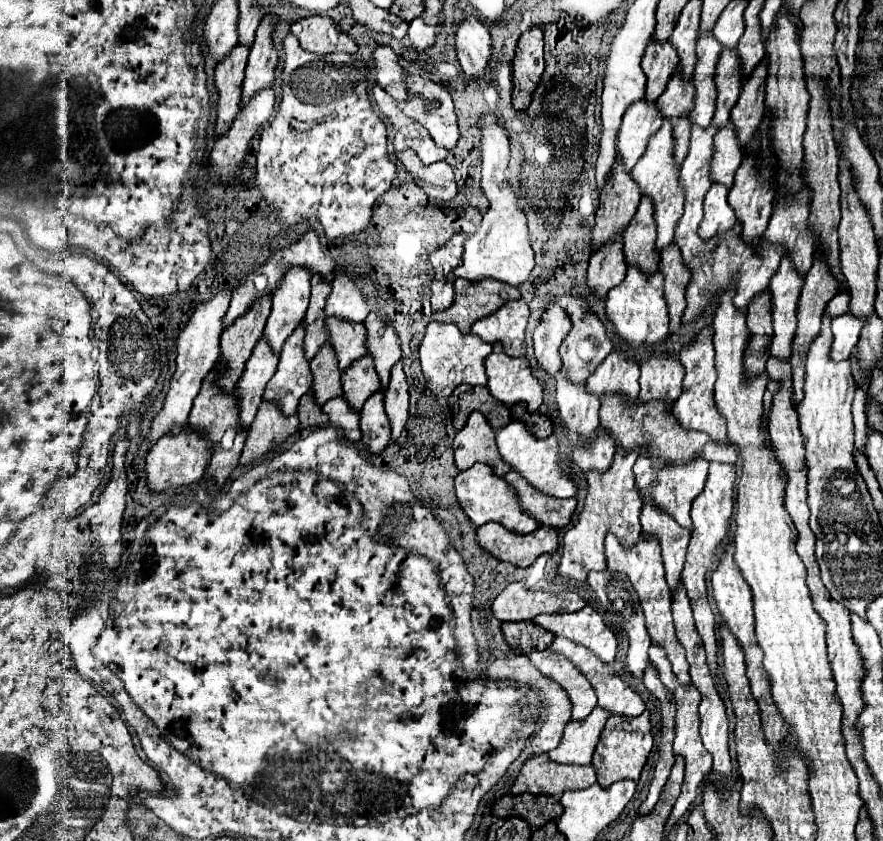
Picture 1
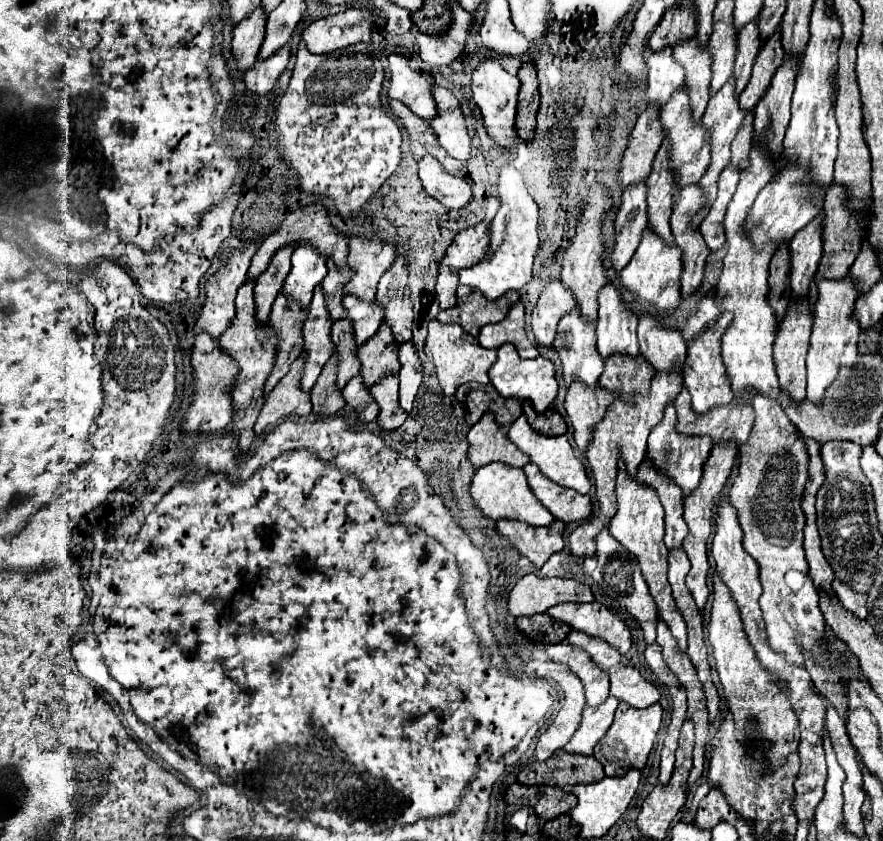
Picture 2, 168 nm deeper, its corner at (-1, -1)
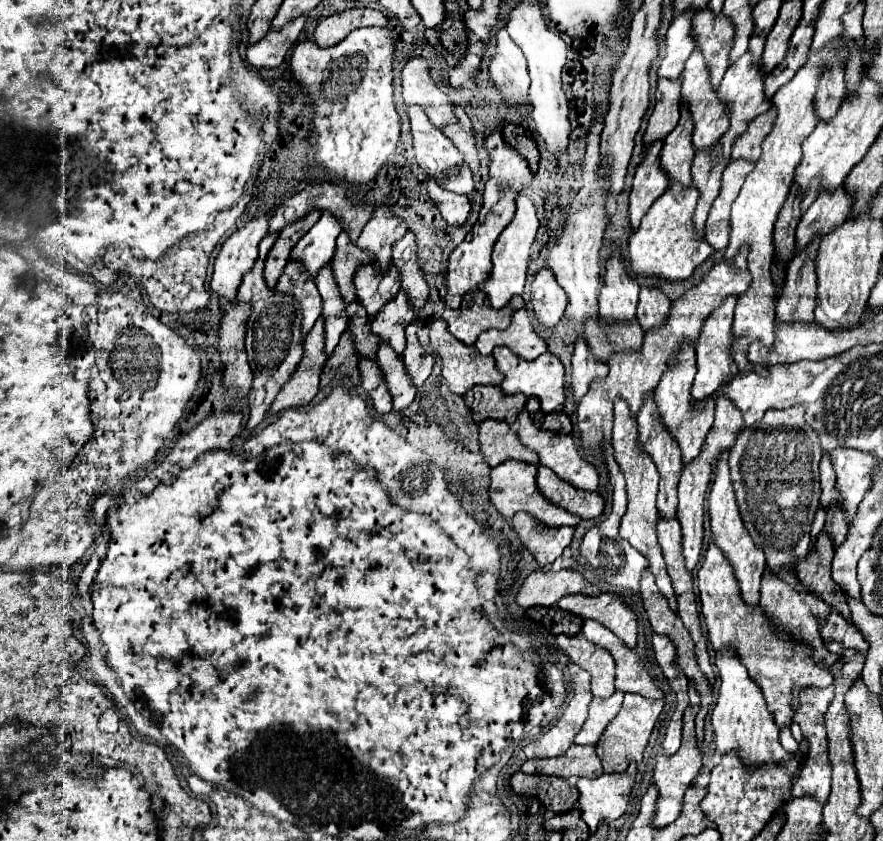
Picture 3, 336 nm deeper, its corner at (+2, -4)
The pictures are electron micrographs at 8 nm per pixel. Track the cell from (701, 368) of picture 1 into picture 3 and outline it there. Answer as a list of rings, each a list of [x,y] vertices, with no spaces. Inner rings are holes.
[[[728,297],[724,299],[724,303],[706,319],[698,345],[696,345],[696,365],[698,365],[698,373],[692,385],[692,397],[696,401],[706,399],[708,395],[712,395],[728,377],[736,375],[736,365],[734,361],[728,357],[730,355],[730,341],[732,341],[732,317],[734,317],[734,305],[736,305],[738,297]]]

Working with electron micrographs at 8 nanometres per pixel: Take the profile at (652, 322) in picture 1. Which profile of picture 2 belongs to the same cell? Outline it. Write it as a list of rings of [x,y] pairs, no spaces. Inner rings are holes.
[[[651,226],[643,230],[641,242],[631,258],[631,262],[619,272],[621,284],[627,286],[633,294],[639,296],[641,304],[655,316],[667,316],[673,312],[681,302],[681,272],[683,272],[683,260],[681,250],[677,246],[667,246],[663,238],[659,238]]]

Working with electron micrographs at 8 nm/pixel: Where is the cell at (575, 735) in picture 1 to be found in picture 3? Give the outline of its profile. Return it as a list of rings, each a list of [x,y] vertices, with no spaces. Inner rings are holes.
[[[614,691],[608,699],[592,699],[588,709],[588,719],[582,725],[580,733],[574,737],[576,745],[594,745],[604,733],[606,725],[618,715],[622,705],[622,691]]]

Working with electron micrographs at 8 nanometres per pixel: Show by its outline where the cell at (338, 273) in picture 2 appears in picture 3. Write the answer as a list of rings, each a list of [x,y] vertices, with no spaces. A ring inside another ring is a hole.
[[[342,231],[342,235],[336,241],[336,251],[330,261],[330,267],[334,271],[334,279],[336,279],[336,285],[340,289],[344,303],[352,303],[356,297],[352,277],[354,277],[358,265],[364,265],[370,261],[372,261],[372,255],[366,251],[360,251],[356,245],[352,245],[348,241],[348,233]]]

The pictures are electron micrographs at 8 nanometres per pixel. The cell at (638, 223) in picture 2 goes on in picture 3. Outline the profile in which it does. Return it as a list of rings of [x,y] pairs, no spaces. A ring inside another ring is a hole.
[[[656,141],[648,147],[644,161],[638,165],[636,175],[634,175],[634,185],[630,191],[630,229],[636,231],[640,227],[640,219],[646,215],[648,207],[666,191],[668,179],[664,171],[660,169],[660,147],[662,141]]]

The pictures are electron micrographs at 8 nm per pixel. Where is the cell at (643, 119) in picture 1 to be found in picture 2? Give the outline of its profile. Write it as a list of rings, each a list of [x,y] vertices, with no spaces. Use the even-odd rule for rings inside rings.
[[[665,46],[659,52],[651,52],[647,56],[647,66],[649,66],[649,88],[647,88],[649,100],[647,102],[649,104],[655,102],[663,108],[663,104],[667,104],[675,88],[683,84],[685,70],[679,62],[675,62],[673,46]]]

